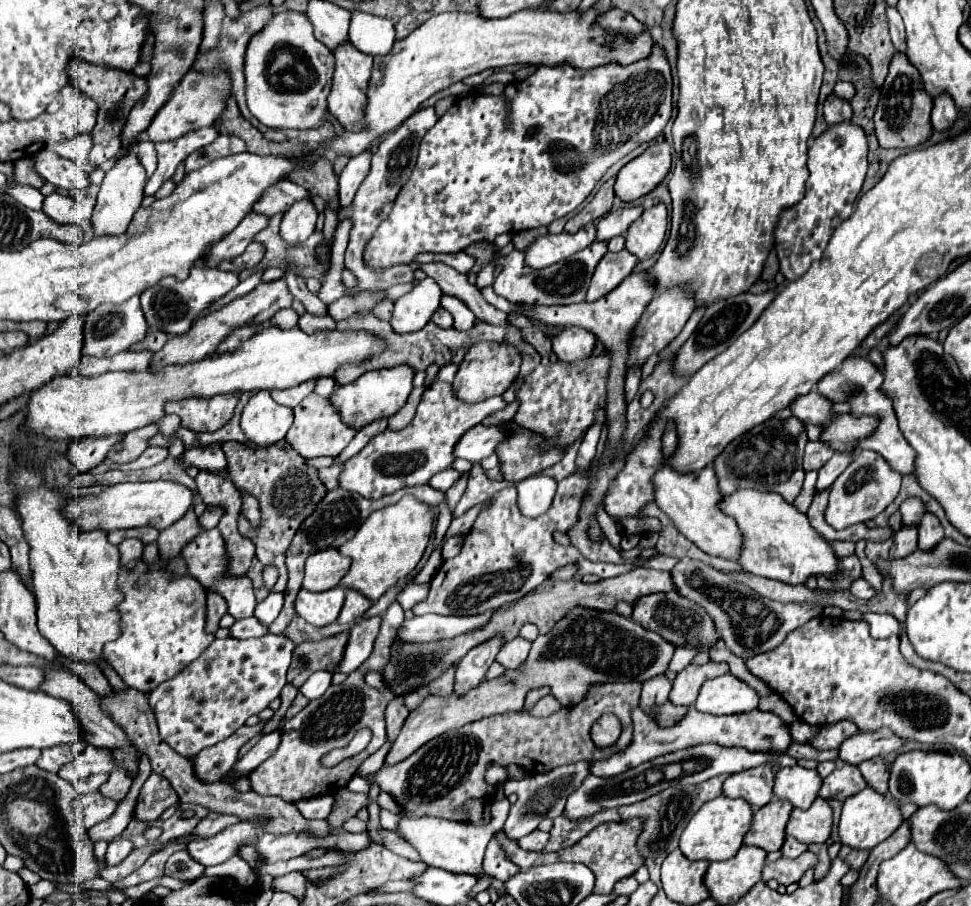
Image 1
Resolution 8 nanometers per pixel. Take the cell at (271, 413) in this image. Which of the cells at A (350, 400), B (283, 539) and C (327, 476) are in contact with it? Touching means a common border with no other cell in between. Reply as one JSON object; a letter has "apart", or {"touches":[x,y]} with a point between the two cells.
{"A":"apart","B":{"touches":[273,443]},"C":"apart"}

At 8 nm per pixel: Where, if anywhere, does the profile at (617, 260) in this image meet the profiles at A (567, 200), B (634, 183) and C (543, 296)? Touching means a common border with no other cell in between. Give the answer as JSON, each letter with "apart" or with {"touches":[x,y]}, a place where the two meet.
{"A":"apart","B":"apart","C":{"touches":[592,275]}}

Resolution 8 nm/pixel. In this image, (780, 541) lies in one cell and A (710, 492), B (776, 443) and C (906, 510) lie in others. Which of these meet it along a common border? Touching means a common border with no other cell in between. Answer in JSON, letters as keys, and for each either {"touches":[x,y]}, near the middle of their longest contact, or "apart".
{"A":{"touches":[736,525]},"B":{"touches":[762,491]},"C":"apart"}

